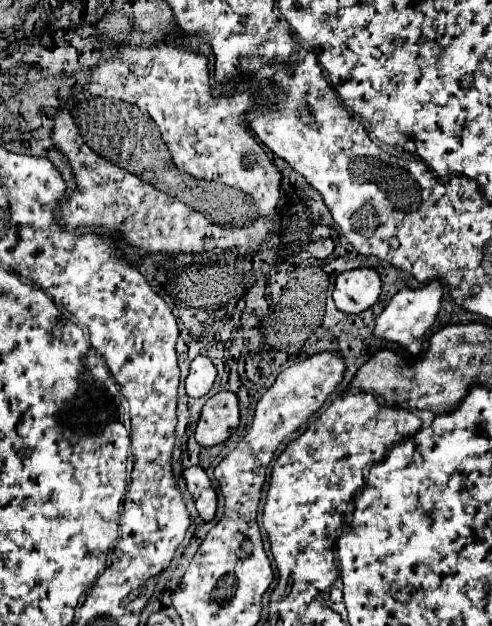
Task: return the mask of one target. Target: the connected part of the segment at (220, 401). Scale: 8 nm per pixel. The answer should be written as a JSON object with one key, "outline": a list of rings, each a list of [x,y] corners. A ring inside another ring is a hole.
{"outline":[[[220,391],[210,397],[202,407],[200,421],[196,427],[196,441],[202,447],[212,447],[230,437],[236,431],[240,419],[238,397],[228,391]]]}

